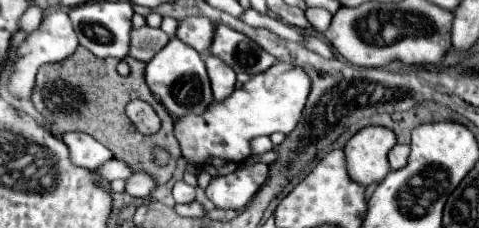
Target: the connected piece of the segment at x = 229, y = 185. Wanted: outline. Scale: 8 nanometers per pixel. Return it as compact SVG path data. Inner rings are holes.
M257 163L253 167L237 169L221 179L213 179L207 187L207 197L217 209L241 211L251 201L255 187L267 179L267 165Z

